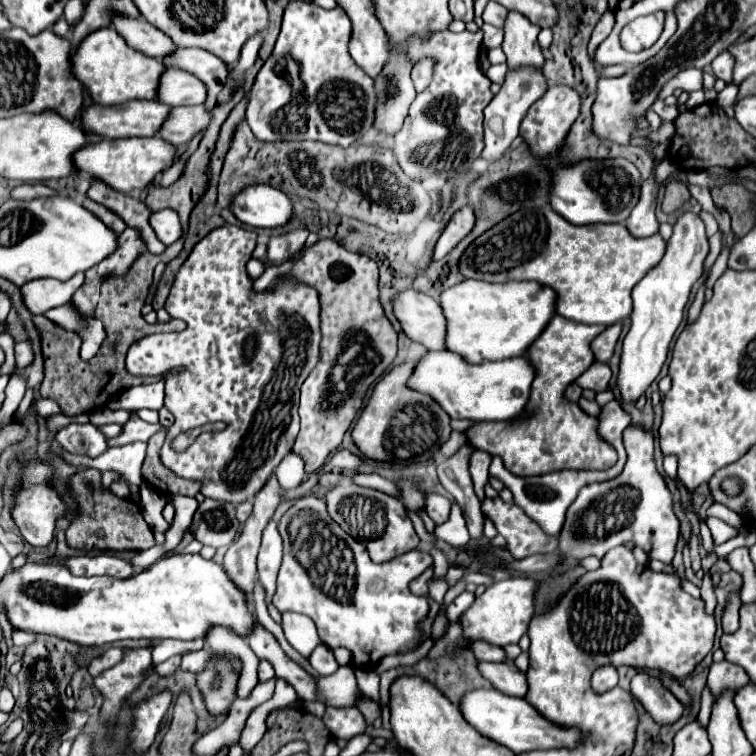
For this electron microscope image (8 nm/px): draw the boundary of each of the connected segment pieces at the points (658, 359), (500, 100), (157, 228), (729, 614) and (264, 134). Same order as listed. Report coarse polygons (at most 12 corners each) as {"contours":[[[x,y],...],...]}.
{"contours":[[[682,213],[632,291],[616,387],[636,403],[658,377],[702,277],[702,219]],[[538,67],[506,73],[484,109],[484,159],[518,137],[528,107],[548,89]],[[172,209],[150,215],[150,227],[164,245],[180,239],[180,219]],[[732,595],[722,615],[724,633],[738,629],[740,597]],[[292,1],[246,121],[350,147],[376,91],[344,9]]]}

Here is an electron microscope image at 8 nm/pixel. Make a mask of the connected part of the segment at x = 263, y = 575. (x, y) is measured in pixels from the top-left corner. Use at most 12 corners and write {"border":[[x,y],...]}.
{"border":[[270,521],[258,551],[258,581],[274,595],[282,539]]}

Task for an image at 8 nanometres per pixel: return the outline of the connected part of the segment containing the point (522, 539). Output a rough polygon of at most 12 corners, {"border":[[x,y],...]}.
{"border":[[486,497],[482,513],[514,559],[556,551],[518,505]]}

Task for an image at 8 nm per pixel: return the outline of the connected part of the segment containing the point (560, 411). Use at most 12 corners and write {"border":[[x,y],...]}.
{"border":[[554,315],[526,351],[526,419],[482,421],[470,447],[520,477],[608,469],[598,419],[564,391],[604,325]]}

